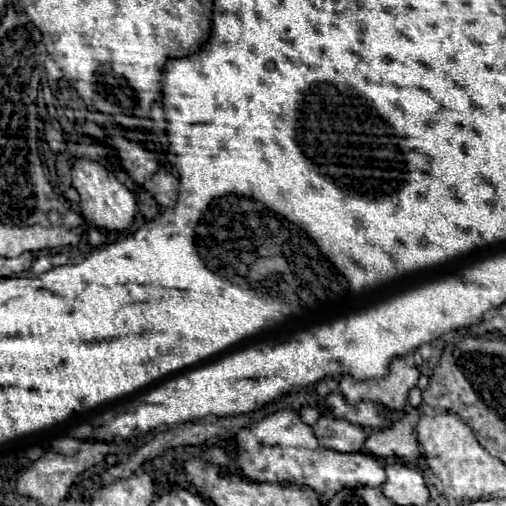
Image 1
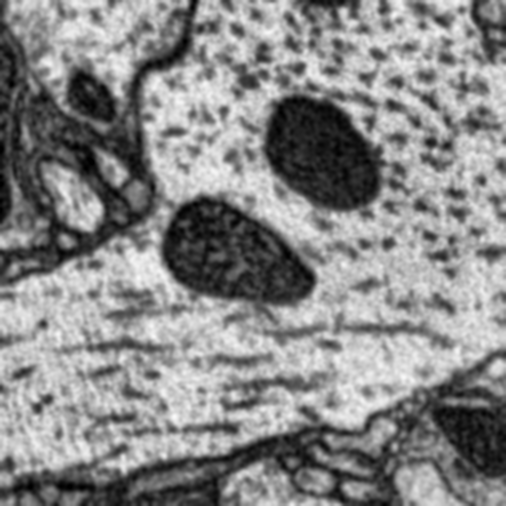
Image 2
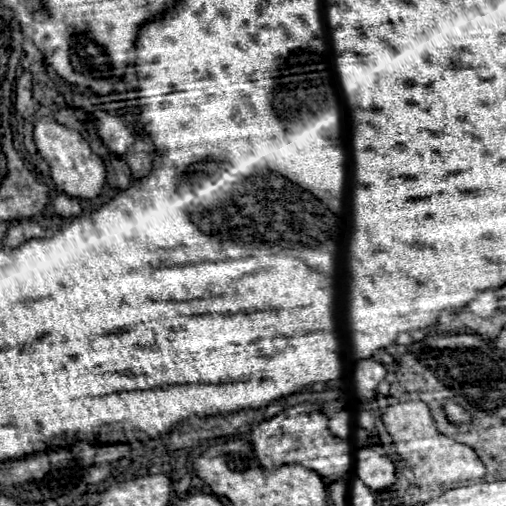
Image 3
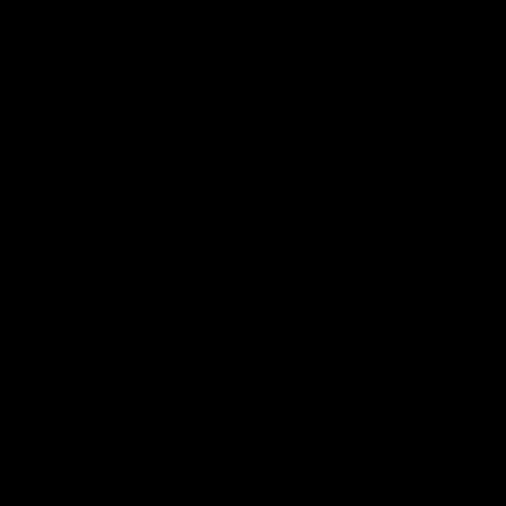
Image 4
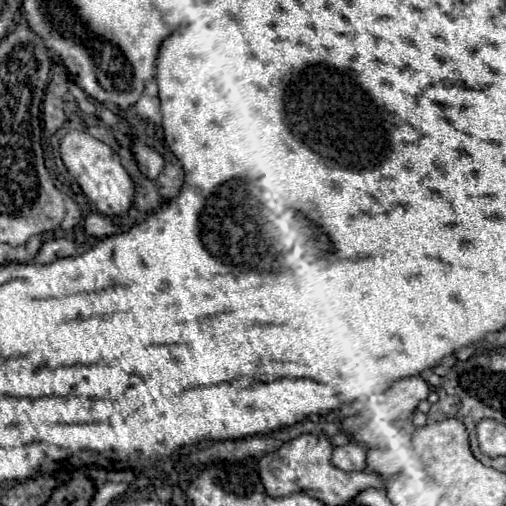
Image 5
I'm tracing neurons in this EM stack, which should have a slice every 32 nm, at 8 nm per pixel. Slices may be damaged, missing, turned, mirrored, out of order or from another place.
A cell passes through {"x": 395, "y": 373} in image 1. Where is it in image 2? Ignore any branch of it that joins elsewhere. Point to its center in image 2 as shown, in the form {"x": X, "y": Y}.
{"x": 373, "y": 443}

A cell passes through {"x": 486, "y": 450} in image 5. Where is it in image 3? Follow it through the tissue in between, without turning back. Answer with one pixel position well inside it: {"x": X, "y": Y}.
{"x": 454, "y": 413}

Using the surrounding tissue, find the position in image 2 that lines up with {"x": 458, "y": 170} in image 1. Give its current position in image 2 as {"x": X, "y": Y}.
{"x": 431, "y": 184}

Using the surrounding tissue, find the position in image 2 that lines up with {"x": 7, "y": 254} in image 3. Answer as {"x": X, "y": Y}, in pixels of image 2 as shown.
{"x": 4, "y": 285}

